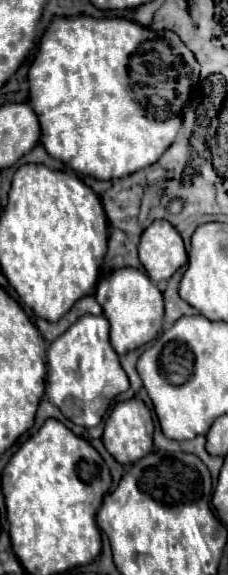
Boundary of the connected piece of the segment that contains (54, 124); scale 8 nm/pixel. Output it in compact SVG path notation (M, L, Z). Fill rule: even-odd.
M54 16L38 42L38 52L28 70L30 106L40 122L40 144L52 158L62 160L78 174L88 174L98 180L122 178L140 168L154 164L172 144L180 120L184 100L192 86L198 84L200 64L188 46L172 32L152 32L124 18L92 18L92 16ZM134 90L152 90L140 100ZM154 106L156 114L150 114Z

